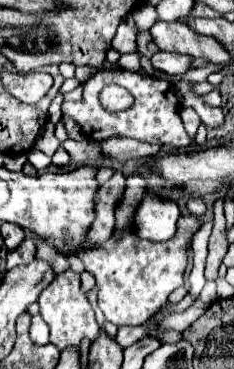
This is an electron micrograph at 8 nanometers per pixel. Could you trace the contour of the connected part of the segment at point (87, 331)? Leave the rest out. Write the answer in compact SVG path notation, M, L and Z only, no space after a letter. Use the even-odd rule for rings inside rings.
M72 270L58 274L52 280L52 284L42 290L42 294L38 298L38 306L40 306L40 314L42 314L44 322L50 326L50 342L60 350L76 348L80 352L84 338L88 338L92 344L100 336L100 326L94 318L94 310L92 310L88 298L84 296L84 292L80 290L80 274L76 274Z

